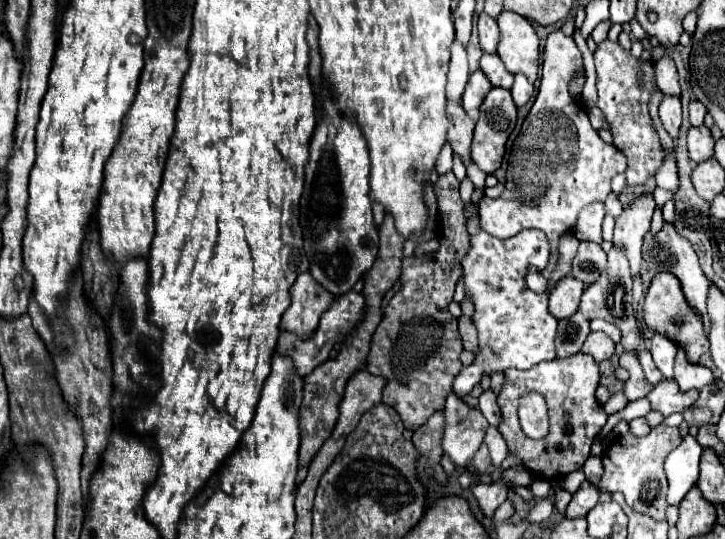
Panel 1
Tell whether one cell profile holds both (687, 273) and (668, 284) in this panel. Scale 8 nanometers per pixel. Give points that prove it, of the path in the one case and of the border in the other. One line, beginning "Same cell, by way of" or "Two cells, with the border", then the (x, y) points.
Two cells, with the border (657, 274), (659, 272), (666, 272), (675, 275), (680, 280), (684, 297), (687, 299), (688, 305), (697, 314), (700, 314), (704, 331), (707, 334)

